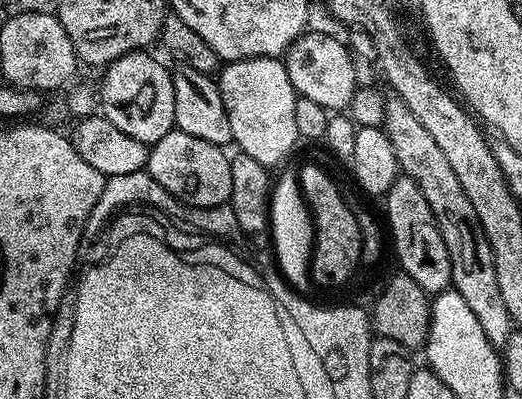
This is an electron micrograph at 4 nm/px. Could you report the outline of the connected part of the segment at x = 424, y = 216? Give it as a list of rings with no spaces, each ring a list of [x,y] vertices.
[[[399,177],[386,192],[384,202],[390,235],[394,238],[394,251],[402,266],[399,268],[428,293],[447,290],[451,286],[448,249],[444,245],[444,237],[440,237],[440,229],[432,217],[432,209],[428,209],[428,201],[424,199],[420,185],[416,185],[414,179]]]

